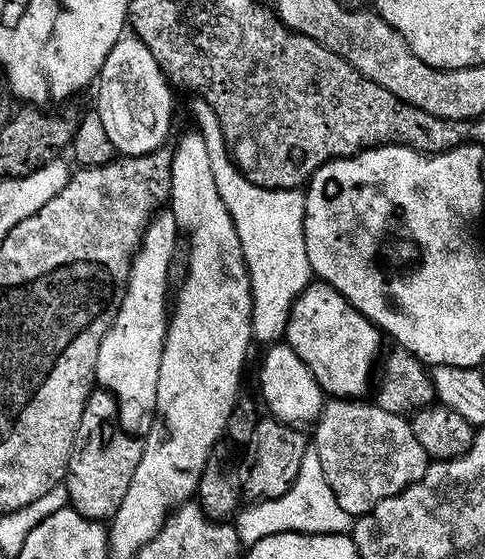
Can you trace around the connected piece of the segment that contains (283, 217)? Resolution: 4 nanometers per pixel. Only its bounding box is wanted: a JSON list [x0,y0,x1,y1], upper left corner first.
[191,97,312,344]

